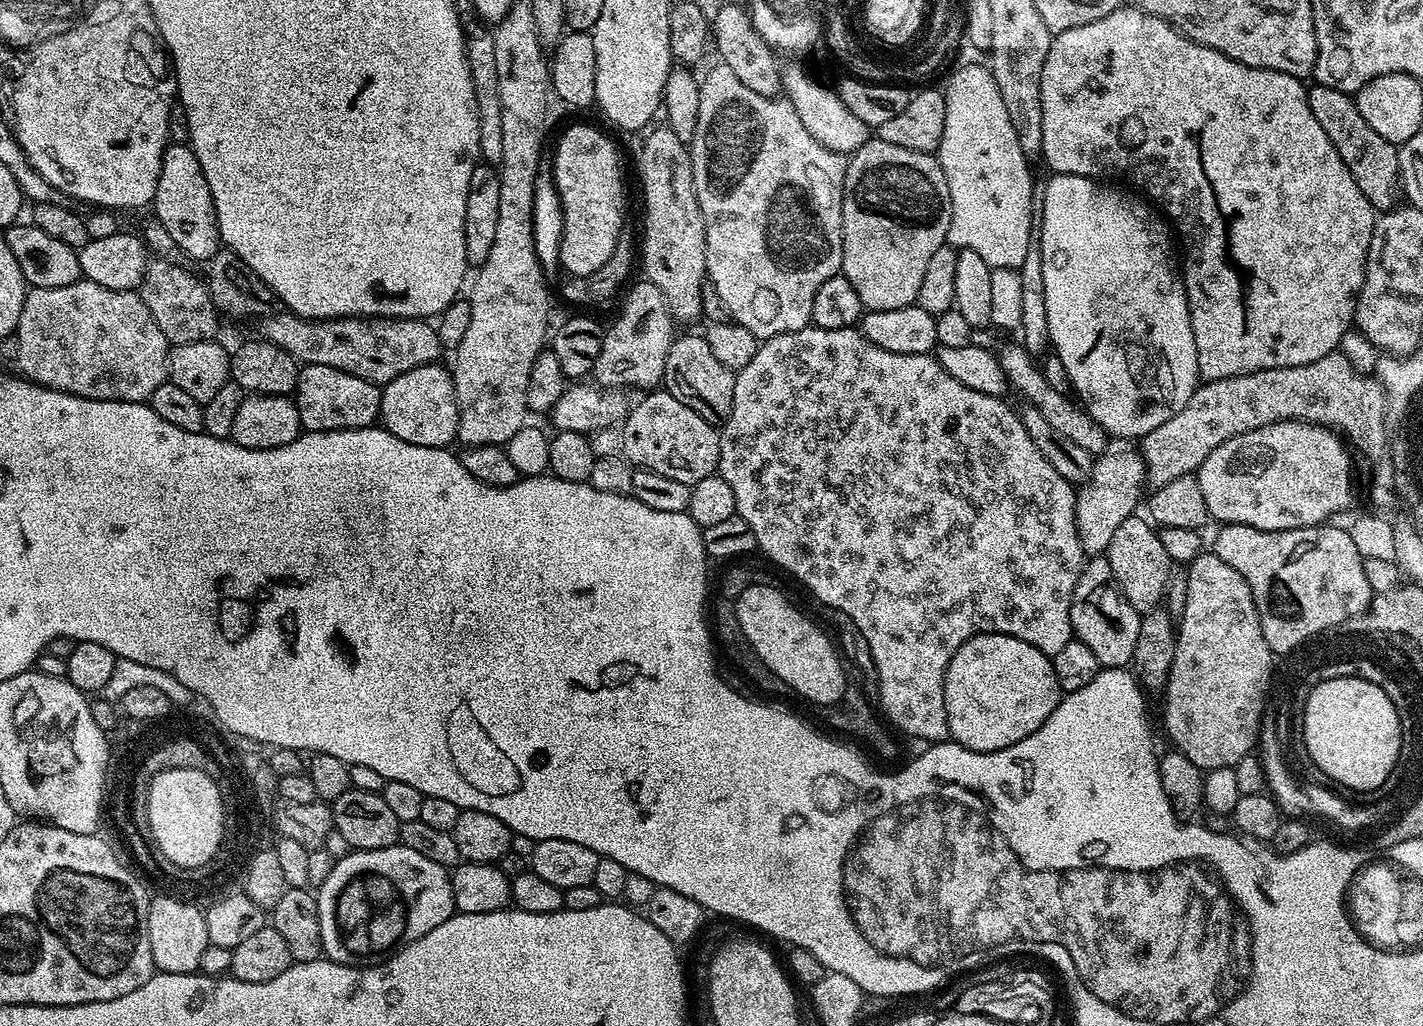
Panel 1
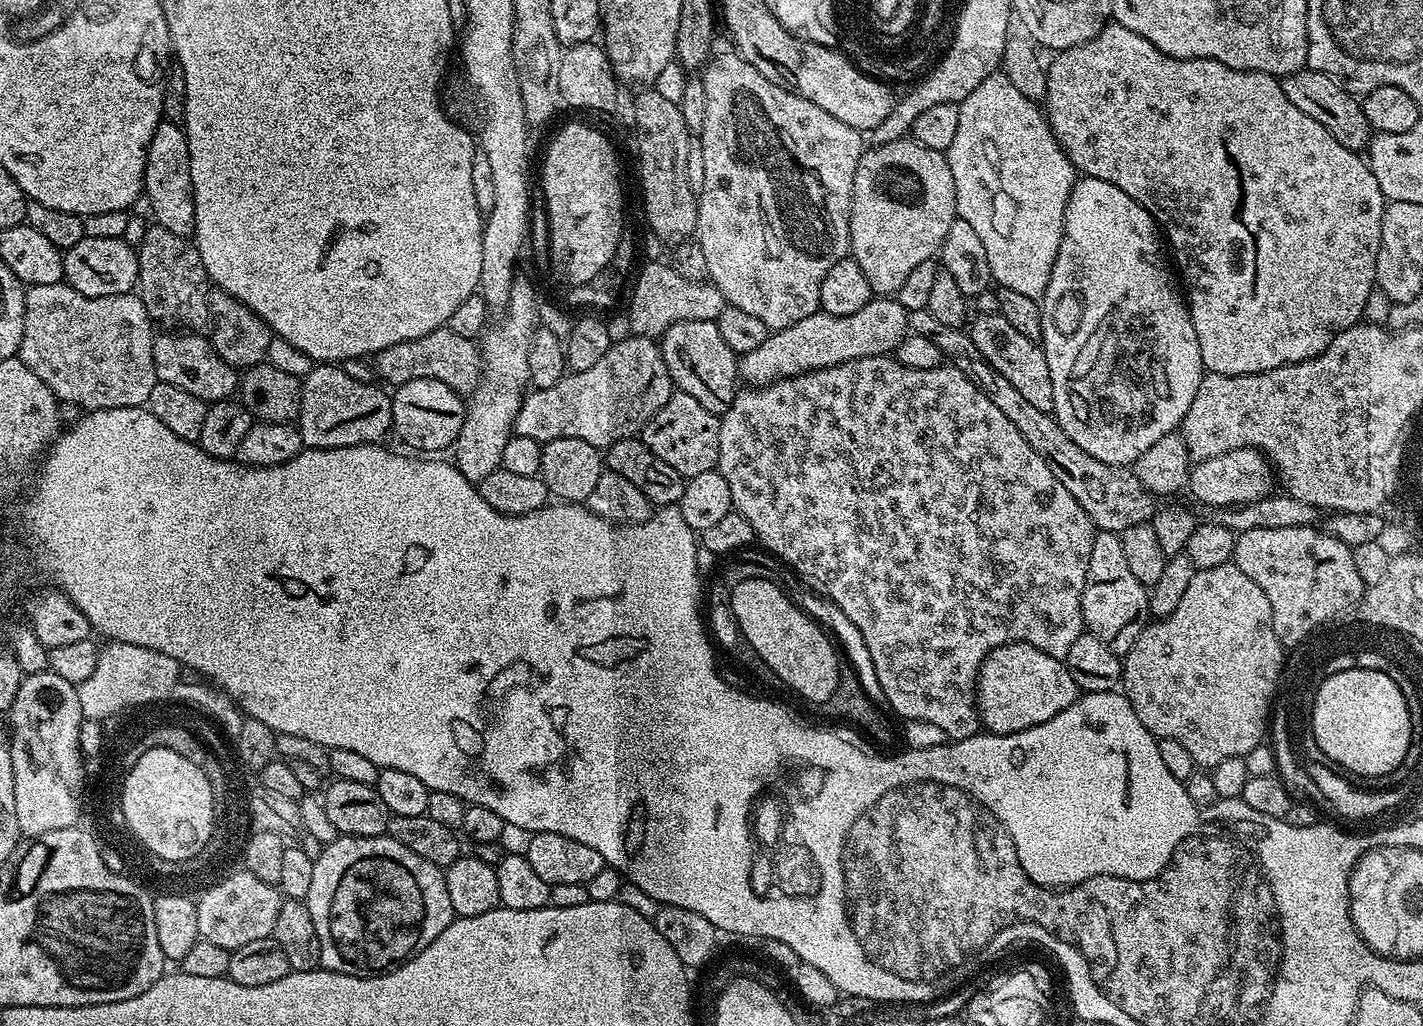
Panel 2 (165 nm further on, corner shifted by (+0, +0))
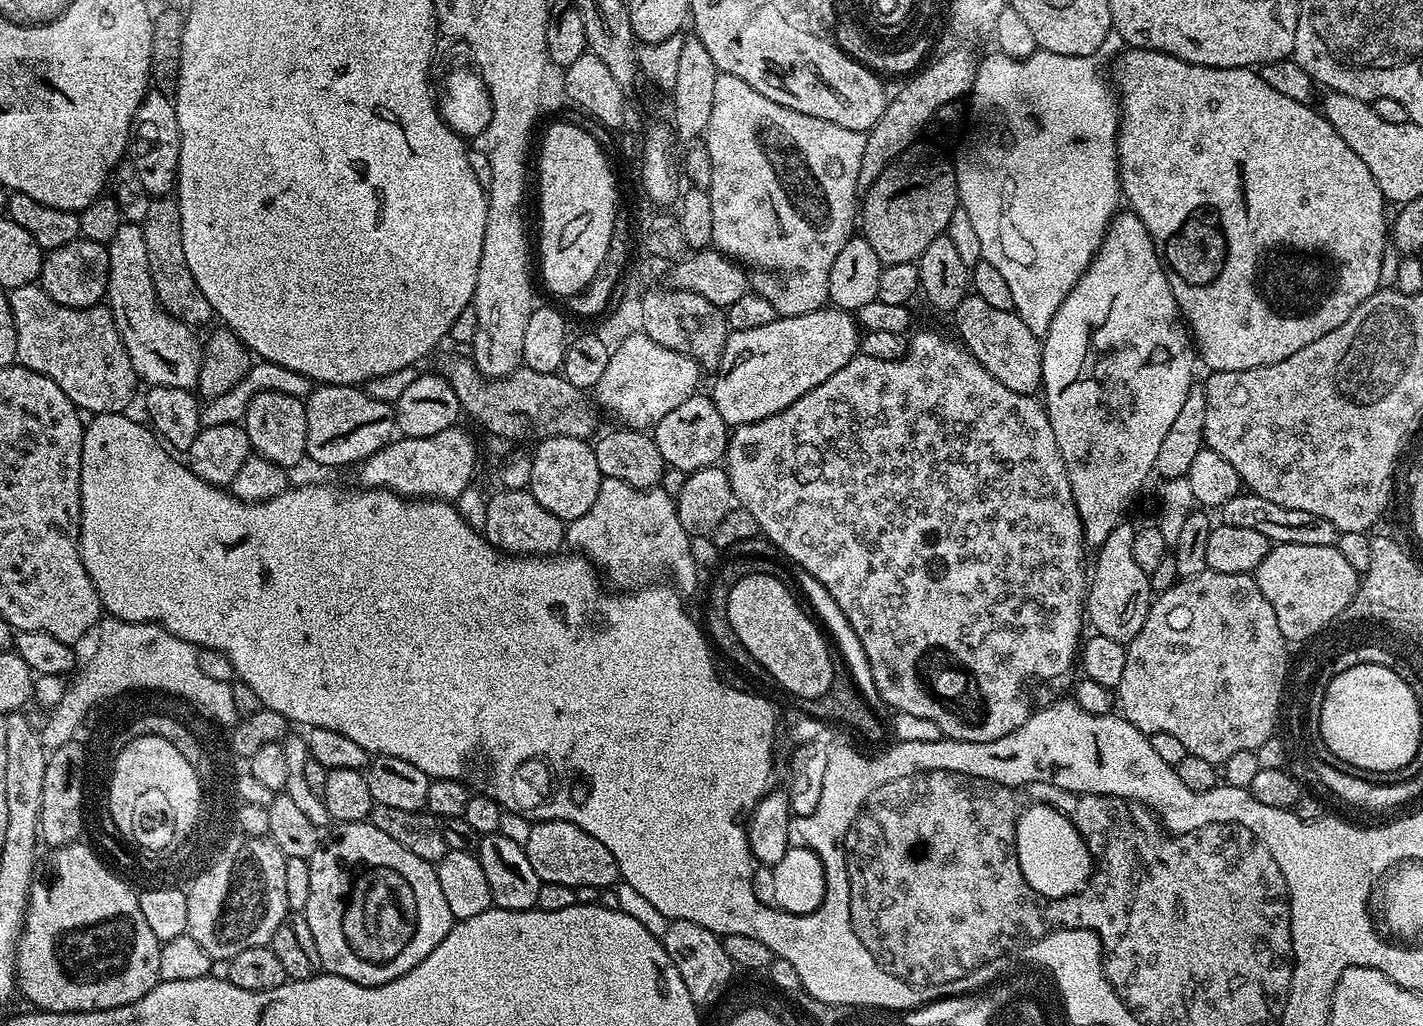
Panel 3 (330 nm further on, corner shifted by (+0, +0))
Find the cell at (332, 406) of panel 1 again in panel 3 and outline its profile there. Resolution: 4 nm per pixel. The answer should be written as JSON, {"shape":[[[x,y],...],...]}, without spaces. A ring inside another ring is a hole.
{"shape":[[[317,383],[315,385],[316,388],[313,390],[309,396],[306,396],[304,400],[304,405],[306,406],[306,456],[310,461],[313,460],[316,464],[325,464],[328,468],[336,468],[339,464],[353,464],[353,466],[359,465],[361,462],[368,459],[368,457],[372,456],[378,450],[382,450],[385,446],[390,443],[393,439],[394,433],[397,431],[396,427],[396,413],[394,411],[393,405],[391,403],[388,404],[384,400],[379,400],[376,396],[371,396],[368,392],[363,392],[365,389],[360,386],[353,386],[350,384],[322,384]]]}

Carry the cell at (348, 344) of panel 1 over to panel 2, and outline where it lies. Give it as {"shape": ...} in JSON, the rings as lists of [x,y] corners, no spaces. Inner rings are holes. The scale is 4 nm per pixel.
{"shape":[[[446,326],[430,330],[430,334],[422,334],[422,338],[410,338],[410,342],[394,342],[394,346],[386,346],[376,353],[374,362],[376,372],[381,376],[379,379],[385,385],[399,386],[418,378],[430,378],[461,394],[470,394],[480,385],[480,349],[477,341],[461,338]]]}

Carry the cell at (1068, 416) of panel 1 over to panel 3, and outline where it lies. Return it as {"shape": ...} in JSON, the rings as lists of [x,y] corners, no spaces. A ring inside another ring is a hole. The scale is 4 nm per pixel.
{"shape":[[[968,294],[954,311],[956,328],[960,331],[959,339],[963,341],[974,359],[1002,386],[1014,390],[1014,394],[1036,396],[1041,391],[1044,375],[1042,374],[1041,337],[1036,336],[1026,322],[1015,311],[997,310],[975,294]]]}

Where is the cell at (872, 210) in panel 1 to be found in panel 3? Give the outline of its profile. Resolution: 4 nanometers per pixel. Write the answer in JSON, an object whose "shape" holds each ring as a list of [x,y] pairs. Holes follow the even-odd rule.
{"shape":[[[905,155],[895,161],[874,182],[872,188],[867,189],[862,207],[858,212],[858,220],[862,225],[862,235],[870,246],[874,246],[874,254],[878,254],[881,265],[897,264],[898,262],[916,262],[926,250],[930,242],[948,231],[951,215],[958,207],[956,195],[956,169],[940,156],[912,156]]]}

